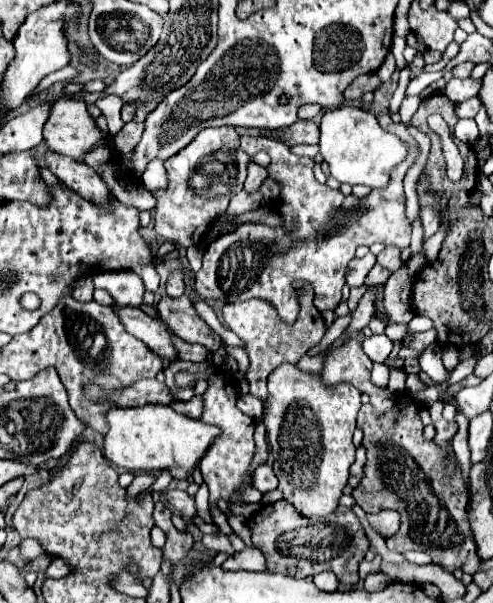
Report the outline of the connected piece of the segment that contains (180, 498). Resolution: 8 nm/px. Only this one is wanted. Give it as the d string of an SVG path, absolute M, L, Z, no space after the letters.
M167 491L165 497L167 503L171 503L171 507L175 507L183 517L195 517L195 499L189 497L185 491Z

